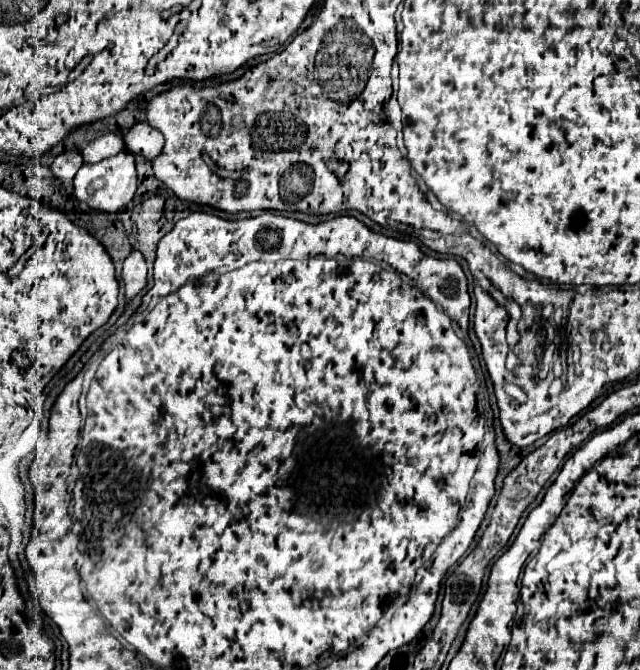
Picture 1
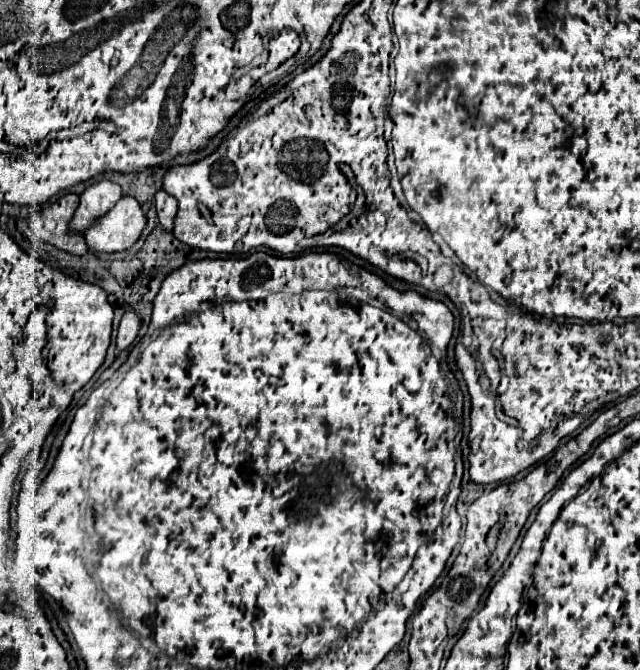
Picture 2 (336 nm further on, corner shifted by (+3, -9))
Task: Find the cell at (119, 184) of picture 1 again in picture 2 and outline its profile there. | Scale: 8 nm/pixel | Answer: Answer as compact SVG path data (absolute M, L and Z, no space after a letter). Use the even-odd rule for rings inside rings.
M124 195L108 213L104 213L104 217L98 217L98 221L92 223L84 231L84 239L86 239L88 247L90 247L90 251L102 251L102 253L124 251L124 249L130 249L138 241L144 225L146 225L146 217L144 217L144 213L140 209L140 203L134 197Z

